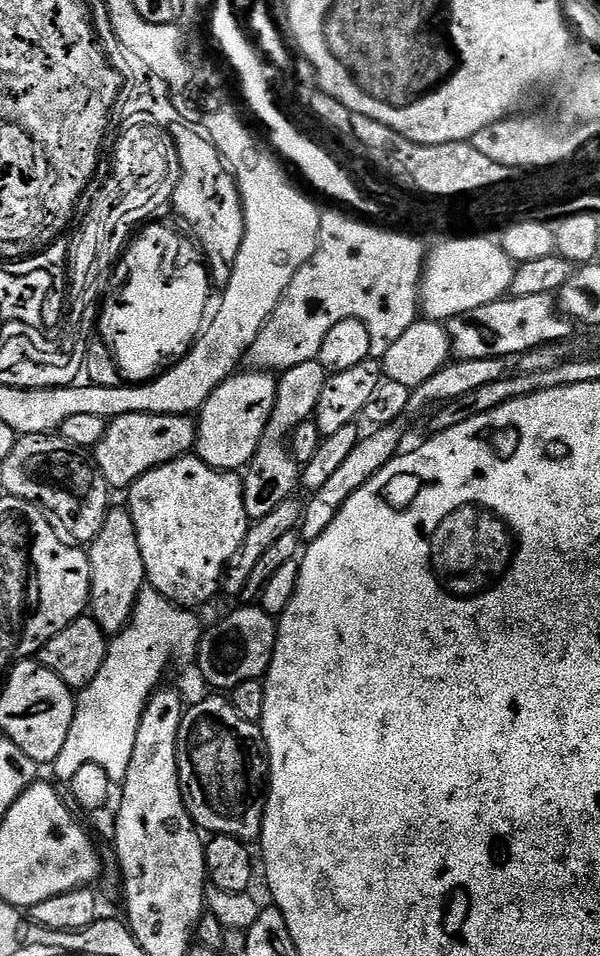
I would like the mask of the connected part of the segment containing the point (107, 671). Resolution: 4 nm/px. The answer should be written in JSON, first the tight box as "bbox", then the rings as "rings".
{"bbox":[50,586,202,782],"rings":[[[151,586],[136,595],[132,619],[111,637],[98,678],[76,696],[76,713],[66,746],[62,746],[62,754],[50,765],[51,771],[56,771],[57,781],[72,780],[75,772],[87,764],[102,766],[113,782],[123,781],[126,770],[130,770],[138,722],[152,693],[161,687],[163,680],[160,679],[175,660],[195,661],[202,635],[196,615],[195,611],[172,604]]]}

